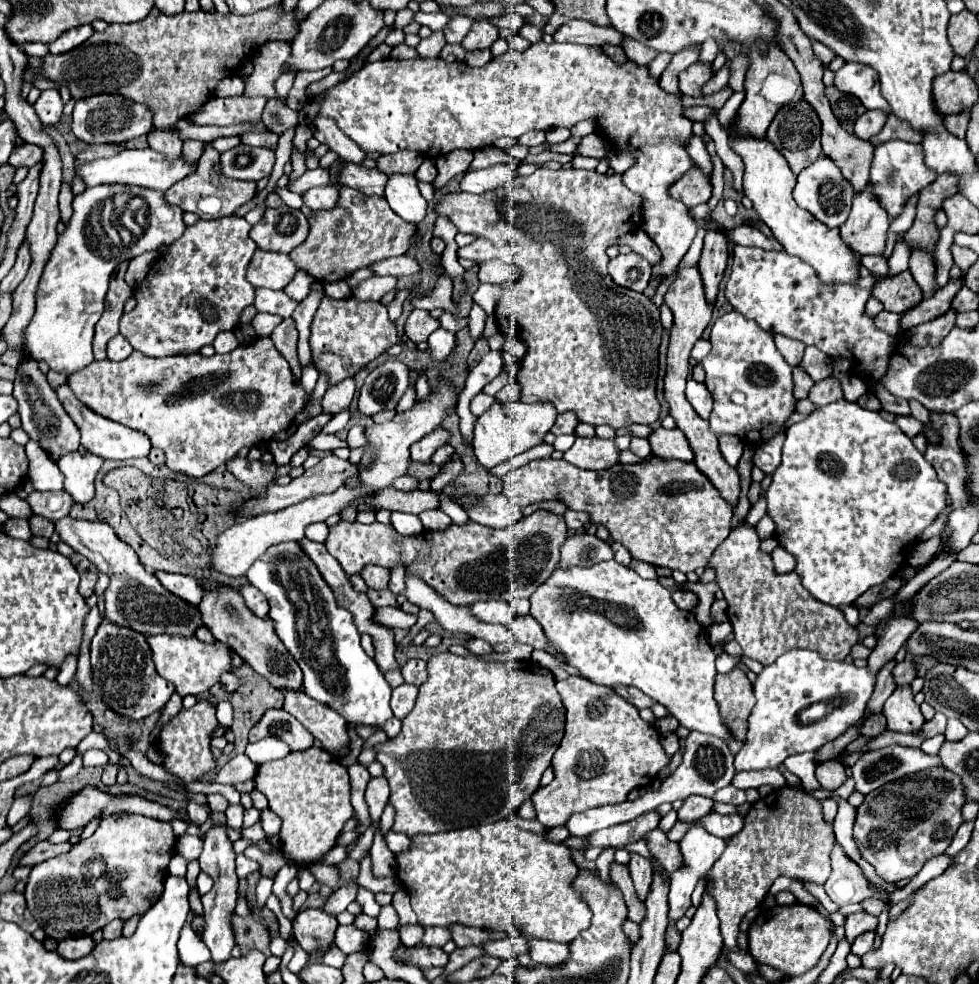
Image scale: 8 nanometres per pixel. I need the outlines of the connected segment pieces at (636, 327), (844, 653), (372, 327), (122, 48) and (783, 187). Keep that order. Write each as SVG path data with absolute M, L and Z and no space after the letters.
M536 169L532 175L528 177L514 177L512 181L508 181L502 187L496 187L492 191L474 195L474 193L466 193L466 191L458 191L458 193L446 193L434 207L438 217L446 217L450 219L458 231L466 231L466 233L474 233L480 237L486 237L488 241L492 241L492 245L498 249L498 255L502 261L512 261L518 269L520 269L520 279L516 283L504 285L502 287L502 299L496 307L496 323L498 323L498 331L504 333L506 337L514 337L520 339L528 345L528 353L520 363L520 371L516 375L520 387L522 387L522 401L526 403L538 403L538 401L552 401L556 405L558 411L574 411L578 415L578 419L582 423L590 423L590 425L610 425L614 429L626 427L630 423L642 423L642 425L650 425L658 419L660 415L660 403L656 399L656 377L658 377L658 345L660 345L660 337L662 337L662 323L660 323L660 309L652 303L652 299L646 293L638 293L632 289L624 289L614 285L612 277L608 275L608 261L610 257L606 255L608 245L614 245L616 239L622 233L634 231L640 225L640 215L638 209L642 205L642 199L632 193L620 179L618 173L614 175L600 175L596 171L580 171L580 169Z
M742 521L738 527L732 529L728 539L718 545L718 549L712 553L710 561L706 563L706 569L714 569L716 583L720 585L724 599L728 601L728 621L734 627L736 641L740 643L744 657L756 659L762 665L772 665L782 653L800 647L810 649L822 655L822 659L828 661L844 661L852 649L852 645L858 641L858 633L854 627L850 627L844 619L844 613L838 607L822 605L822 601L814 599L800 583L800 577L796 573L780 575L774 571L772 557L768 553L760 551L760 537L752 525Z
M322 295L322 301L314 313L310 329L312 329L310 347L314 365L330 375L330 385L350 375L356 375L366 363L374 361L378 355L382 355L388 347L392 347L398 341L396 327L388 319L386 307L382 307L380 303L358 301L354 297L336 301L328 295Z
M282 3L252 15L222 15L216 9L198 9L194 13L182 11L168 17L154 7L142 21L112 23L104 33L94 33L70 53L48 53L42 57L40 67L26 65L22 81L34 83L34 77L44 75L68 87L76 101L98 93L116 93L140 105L148 105L154 127L166 129L212 99L218 81L236 73L242 61L254 55L258 47L274 39L294 41L298 29L300 21L294 21L294 9L284 11Z
M738 139L730 145L744 161L744 195L754 203L758 217L772 229L776 241L784 247L788 255L800 257L814 267L816 275L824 283L848 283L856 285L860 279L860 259L858 253L850 253L840 237L840 229L830 229L822 225L814 215L802 211L792 197L796 185L796 175L790 171L786 159L776 151L770 141L758 139Z

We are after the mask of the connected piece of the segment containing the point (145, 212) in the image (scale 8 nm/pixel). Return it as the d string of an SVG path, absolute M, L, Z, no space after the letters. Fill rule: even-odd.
M90 187L74 197L72 209L74 215L44 267L36 293L36 313L24 333L26 353L36 361L46 361L52 371L66 375L94 361L94 325L102 317L108 281L116 265L146 251L156 251L162 243L174 243L186 229L182 209L168 205L162 193L142 187ZM122 213L128 213L128 223L120 221Z

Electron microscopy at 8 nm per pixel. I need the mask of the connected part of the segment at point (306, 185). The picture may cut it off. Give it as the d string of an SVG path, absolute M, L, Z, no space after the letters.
M318 167L318 169L314 169L314 171L306 171L300 179L296 179L296 181L290 185L290 191L302 195L304 191L308 191L308 189L312 189L312 187L322 187L322 185L328 185L328 183L330 183L328 171L322 169L322 167Z

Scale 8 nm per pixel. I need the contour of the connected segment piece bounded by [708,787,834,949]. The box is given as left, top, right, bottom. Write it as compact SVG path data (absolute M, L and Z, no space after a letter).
M776 789L768 797L758 799L748 815L744 817L746 825L740 833L728 839L728 847L722 853L722 857L714 863L714 867L708 872L708 889L716 899L718 907L718 919L720 919L720 931L724 937L724 945L728 949L738 949L738 925L740 919L750 911L762 905L764 897L768 895L772 883L776 877L786 875L796 881L814 881L818 885L824 885L828 875L830 875L830 851L834 845L834 831L832 825L828 825L822 817L822 807L820 801L808 795L802 789Z

